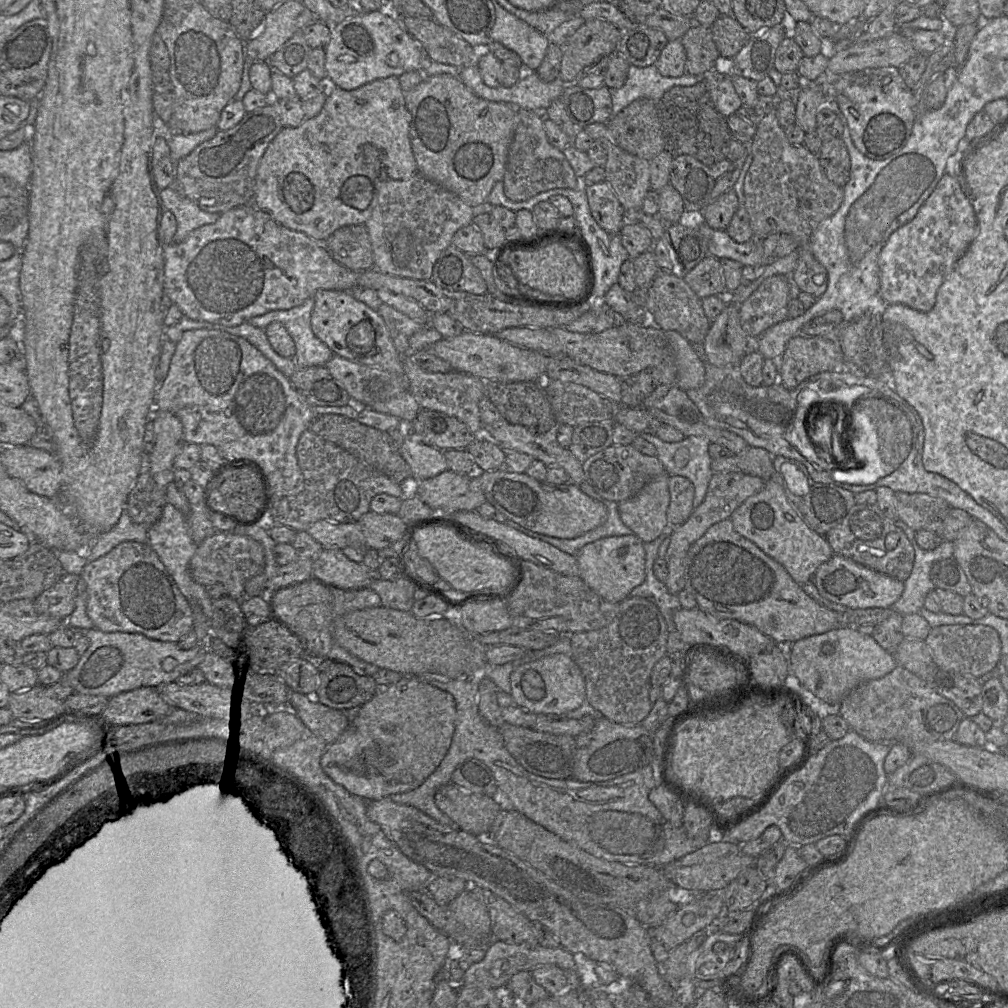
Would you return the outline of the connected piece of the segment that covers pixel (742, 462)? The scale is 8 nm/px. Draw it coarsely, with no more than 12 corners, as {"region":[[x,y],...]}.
{"region":[[748,445],[728,457],[712,459],[717,472],[774,475],[772,455]]}

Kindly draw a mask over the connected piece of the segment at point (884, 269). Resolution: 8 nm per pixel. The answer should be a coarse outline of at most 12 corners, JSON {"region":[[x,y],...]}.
{"region":[[944,174],[879,255],[880,302],[929,312],[977,234]]}

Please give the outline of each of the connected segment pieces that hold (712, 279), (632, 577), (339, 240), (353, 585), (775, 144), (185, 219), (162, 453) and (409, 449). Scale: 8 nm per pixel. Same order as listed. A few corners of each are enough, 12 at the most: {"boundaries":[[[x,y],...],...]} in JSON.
{"boundaries":[[[708,255],[683,279],[701,299],[727,296],[719,259]],[[608,536],[575,555],[579,576],[620,603],[645,580],[643,541]],[[365,224],[344,226],[322,244],[351,271],[373,268]],[[323,548],[312,575],[330,587],[368,587],[376,572]],[[776,109],[759,118],[744,180],[753,235],[798,242],[791,282],[819,298],[810,251],[843,188],[789,143]],[[171,188],[160,190],[177,223],[173,243],[215,223],[220,214],[202,211]],[[151,410],[156,442],[142,455],[166,490],[173,480],[174,459],[185,444],[175,414]],[[406,430],[400,454],[412,481],[448,469],[442,450]]]}

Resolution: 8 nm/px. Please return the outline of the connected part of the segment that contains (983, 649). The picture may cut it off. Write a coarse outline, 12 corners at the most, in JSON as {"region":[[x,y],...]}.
{"region":[[985,625],[931,628],[924,640],[941,669],[980,678],[1000,662]]}

